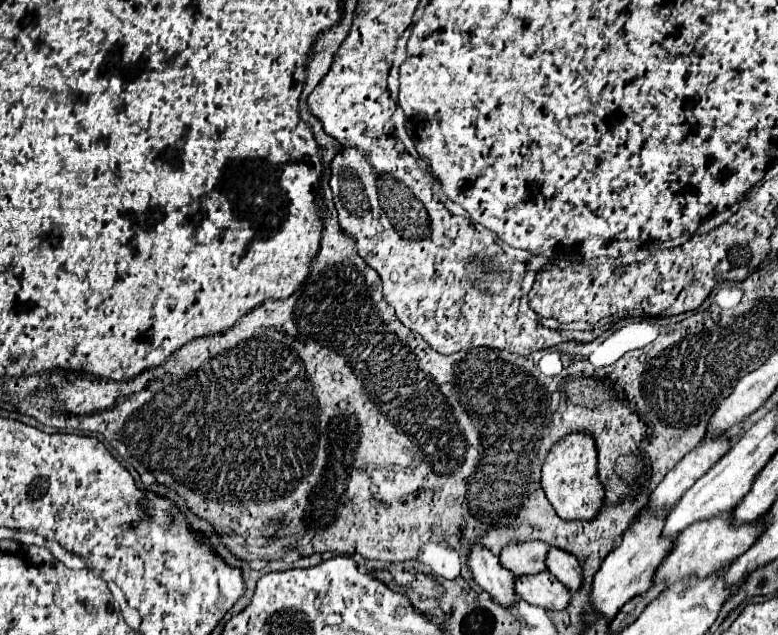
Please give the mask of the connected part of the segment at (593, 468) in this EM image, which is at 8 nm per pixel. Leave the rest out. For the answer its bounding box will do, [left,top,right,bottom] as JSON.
[542,435,604,521]

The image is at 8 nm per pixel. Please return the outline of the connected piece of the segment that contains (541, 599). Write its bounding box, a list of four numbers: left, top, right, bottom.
[516,571,570,611]

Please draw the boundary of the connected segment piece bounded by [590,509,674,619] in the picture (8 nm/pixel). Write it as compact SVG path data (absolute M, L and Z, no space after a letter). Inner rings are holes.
M664 509L644 513L624 531L620 545L610 551L610 555L602 561L602 567L594 577L594 589L590 597L594 611L600 611L608 619L614 619L616 613L624 607L624 603L652 587L652 575L656 573L656 567L660 567L660 559L664 559L664 555L672 551L674 543L674 539L664 539L664 535L660 535L660 531L664 529L666 515L668 511Z

